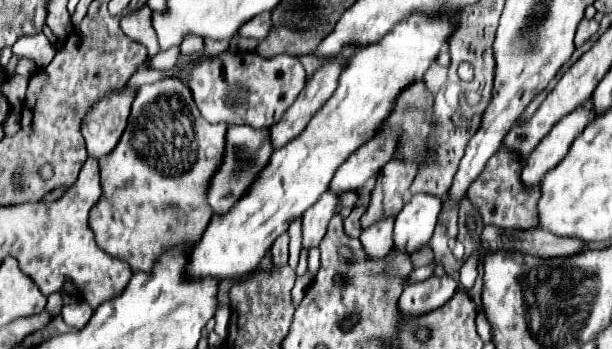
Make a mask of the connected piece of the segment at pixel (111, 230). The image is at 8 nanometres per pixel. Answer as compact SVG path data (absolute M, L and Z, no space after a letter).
M168 78L142 86L136 92L132 114L120 142L106 158L98 160L102 196L90 210L90 228L96 236L96 244L110 256L124 260L132 272L148 272L164 252L198 242L212 218L206 194L224 158L226 130L226 124L210 124L200 116L192 100L192 90L184 80Z

